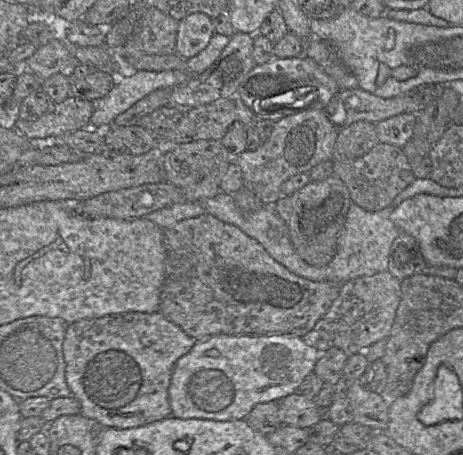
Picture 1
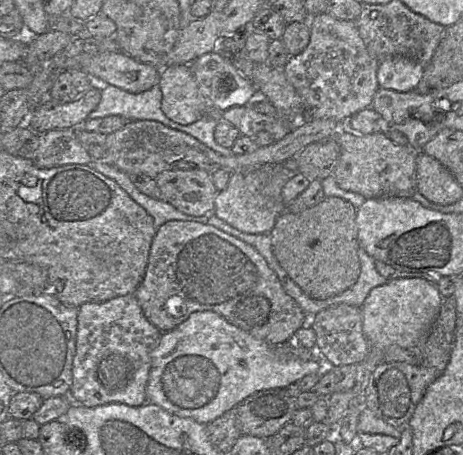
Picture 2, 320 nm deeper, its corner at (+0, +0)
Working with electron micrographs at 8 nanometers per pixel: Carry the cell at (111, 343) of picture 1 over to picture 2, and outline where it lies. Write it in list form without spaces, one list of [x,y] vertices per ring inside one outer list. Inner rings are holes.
[[[135,294],[81,305],[69,391],[73,403],[86,407],[111,403],[138,407],[146,403],[151,355],[162,333],[144,316]]]

